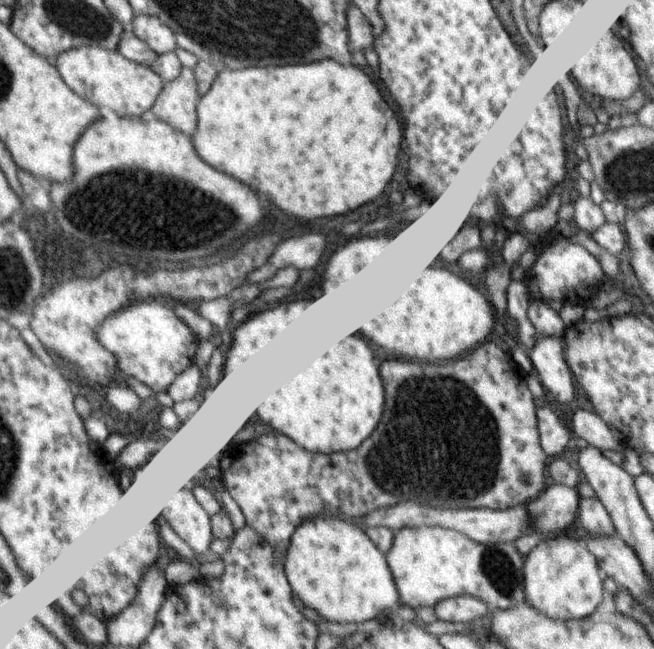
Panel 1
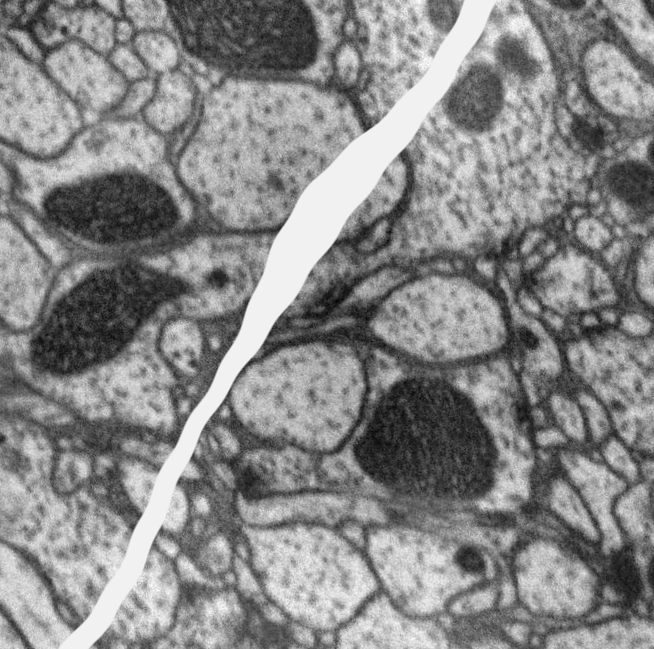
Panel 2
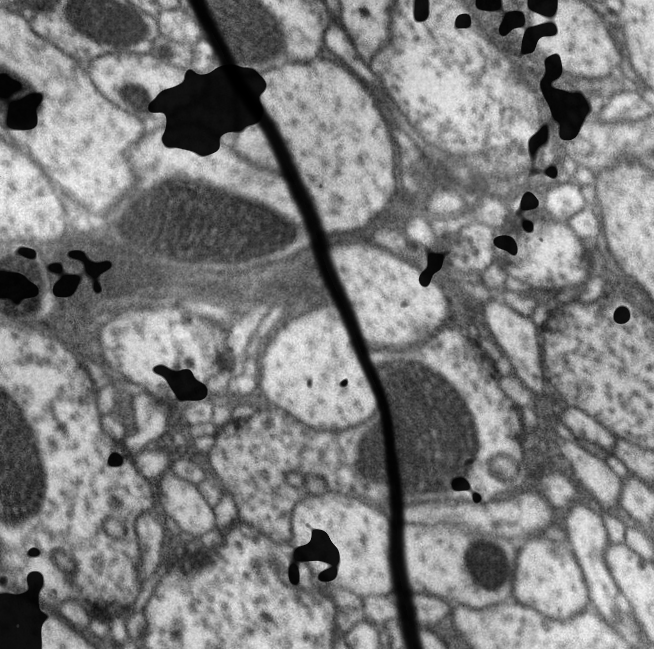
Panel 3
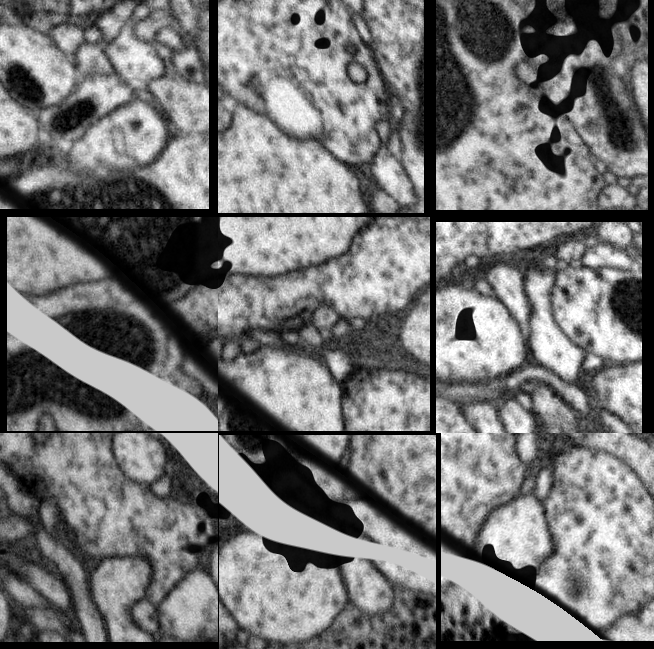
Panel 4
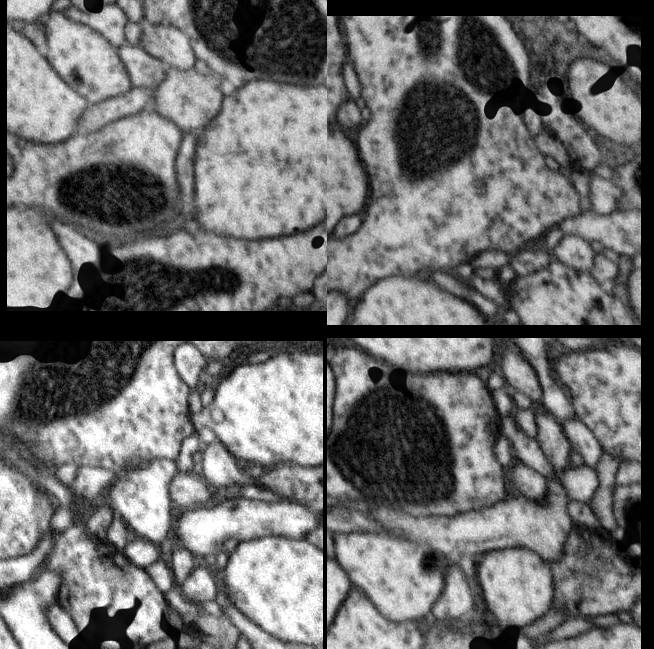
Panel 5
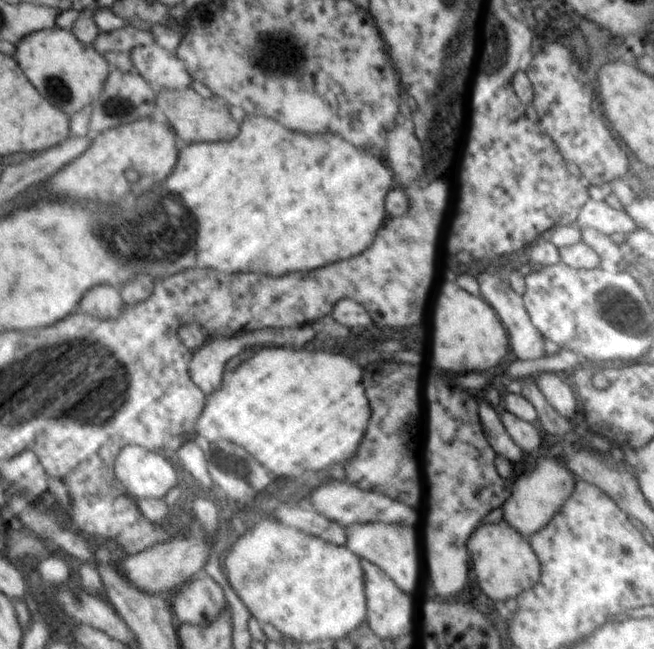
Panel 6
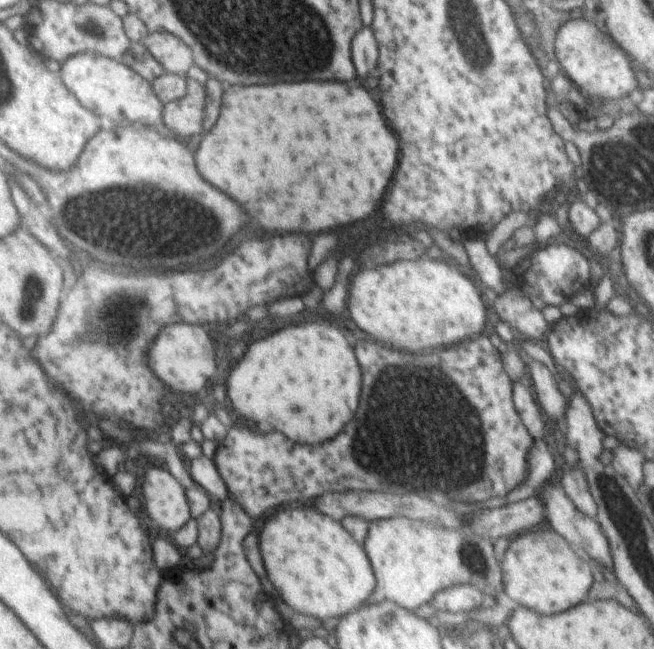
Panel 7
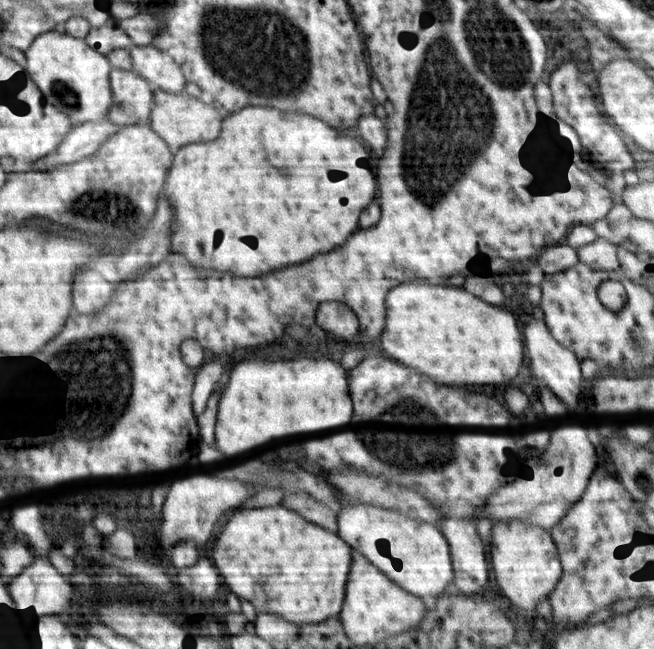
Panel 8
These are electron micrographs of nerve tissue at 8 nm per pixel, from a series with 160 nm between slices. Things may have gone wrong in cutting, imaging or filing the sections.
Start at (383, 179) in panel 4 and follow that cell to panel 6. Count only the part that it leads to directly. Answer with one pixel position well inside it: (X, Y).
(403, 155)

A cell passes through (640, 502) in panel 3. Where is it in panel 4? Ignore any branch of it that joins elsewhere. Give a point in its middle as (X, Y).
(552, 349)

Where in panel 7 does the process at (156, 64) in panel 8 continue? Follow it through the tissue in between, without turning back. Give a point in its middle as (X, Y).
(176, 56)

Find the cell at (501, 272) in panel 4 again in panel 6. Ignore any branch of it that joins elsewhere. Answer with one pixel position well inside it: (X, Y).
(526, 341)

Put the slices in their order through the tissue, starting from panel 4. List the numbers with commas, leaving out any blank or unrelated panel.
4, 6, 8, 5, 2, 7, 1, 3

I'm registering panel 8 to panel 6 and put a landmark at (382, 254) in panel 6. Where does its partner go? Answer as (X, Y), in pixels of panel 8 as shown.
(368, 264)

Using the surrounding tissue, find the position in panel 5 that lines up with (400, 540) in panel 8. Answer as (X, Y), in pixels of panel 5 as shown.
(388, 566)

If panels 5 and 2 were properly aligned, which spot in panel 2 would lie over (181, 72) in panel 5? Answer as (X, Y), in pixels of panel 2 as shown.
(162, 78)

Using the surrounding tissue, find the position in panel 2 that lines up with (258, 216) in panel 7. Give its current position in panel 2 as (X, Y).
(240, 205)

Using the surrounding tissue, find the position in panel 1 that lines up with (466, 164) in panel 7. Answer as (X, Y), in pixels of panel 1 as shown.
(457, 156)

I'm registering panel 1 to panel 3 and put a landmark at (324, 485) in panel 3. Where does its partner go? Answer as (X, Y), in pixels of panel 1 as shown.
(324, 505)

